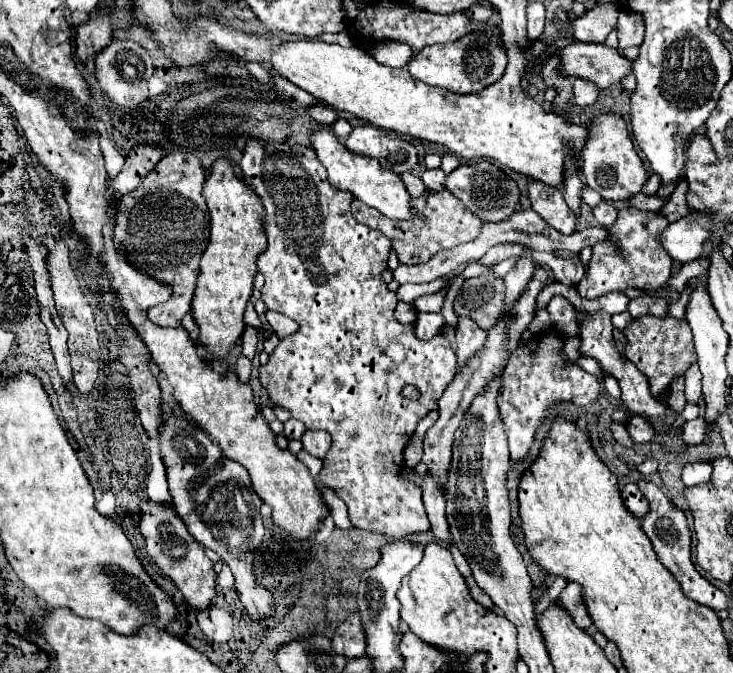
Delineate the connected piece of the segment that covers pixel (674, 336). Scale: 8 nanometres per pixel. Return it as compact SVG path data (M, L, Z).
M640 316L634 318L622 334L626 336L624 356L648 378L650 393L656 399L669 389L667 387L676 377L684 376L686 370L696 364L692 332L686 320L678 320L672 316Z

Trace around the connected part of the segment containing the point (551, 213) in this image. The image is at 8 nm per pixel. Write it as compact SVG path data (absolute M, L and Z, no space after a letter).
M530 178L528 184L528 198L532 200L532 208L544 218L544 222L562 234L572 234L576 230L576 214L564 202L562 192Z

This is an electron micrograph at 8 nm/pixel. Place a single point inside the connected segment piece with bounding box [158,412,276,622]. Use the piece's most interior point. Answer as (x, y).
(209, 490)

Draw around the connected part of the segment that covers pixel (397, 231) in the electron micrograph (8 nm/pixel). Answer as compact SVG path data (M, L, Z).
M440 190L440 192L430 192L418 198L410 200L412 206L412 218L408 220L392 220L372 208L368 208L366 204L360 204L360 200L352 202L352 216L360 222L366 224L372 230L382 232L386 238L390 238L392 242L392 250L398 254L398 262L400 264L420 264L420 262L428 262L436 252L440 252L442 248L454 248L460 244L466 244L470 240L474 240L480 234L482 228L482 220L468 212L468 208L448 190Z

